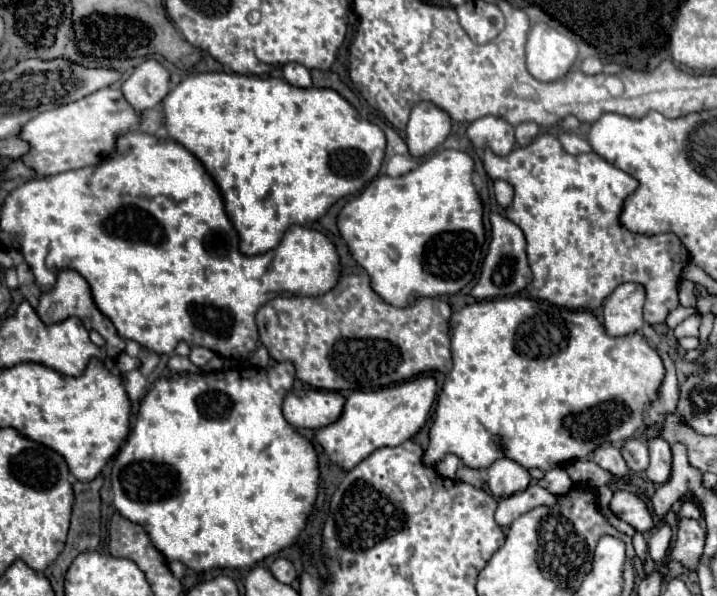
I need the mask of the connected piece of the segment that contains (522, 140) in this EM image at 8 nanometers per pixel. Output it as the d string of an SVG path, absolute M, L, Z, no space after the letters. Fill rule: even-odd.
M523 122L515 128L515 142L517 146L527 146L539 134L539 126L533 122Z

